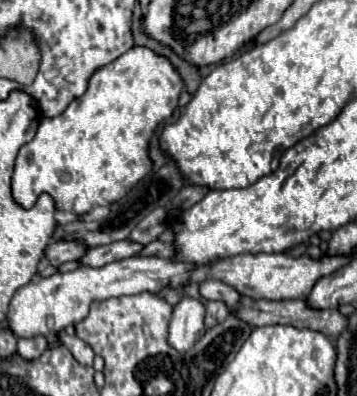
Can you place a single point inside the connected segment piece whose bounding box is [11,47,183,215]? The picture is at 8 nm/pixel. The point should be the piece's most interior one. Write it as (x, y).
(92, 154)

